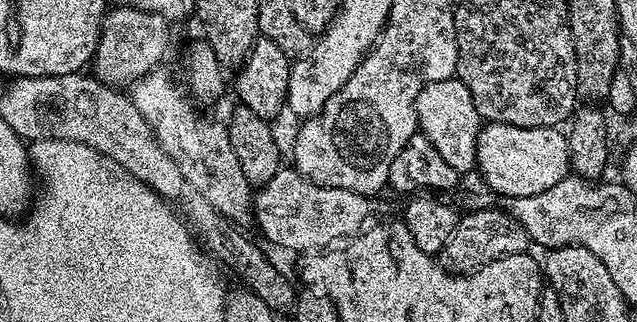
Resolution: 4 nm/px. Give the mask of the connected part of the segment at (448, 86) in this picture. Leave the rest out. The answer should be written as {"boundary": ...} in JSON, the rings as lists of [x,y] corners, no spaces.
{"boundary":[[[457,77],[427,83],[416,97],[416,117],[418,131],[436,145],[440,157],[452,165],[459,173],[473,172],[477,161],[477,137],[480,128],[478,110],[472,101],[472,93]]]}

